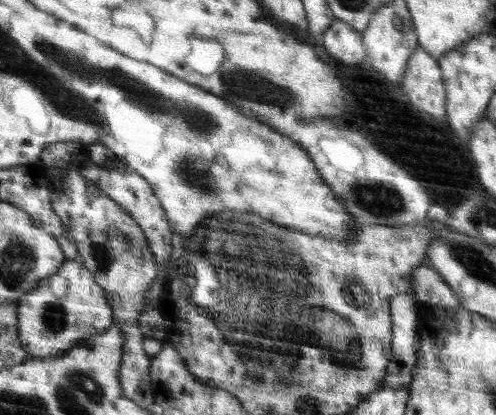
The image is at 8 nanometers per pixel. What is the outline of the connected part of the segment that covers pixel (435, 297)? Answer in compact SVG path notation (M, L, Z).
M421 265L413 271L413 288L417 292L417 300L420 306L427 303L430 307L440 306L447 309L462 307L457 294L449 284L443 282L443 276L439 272Z

